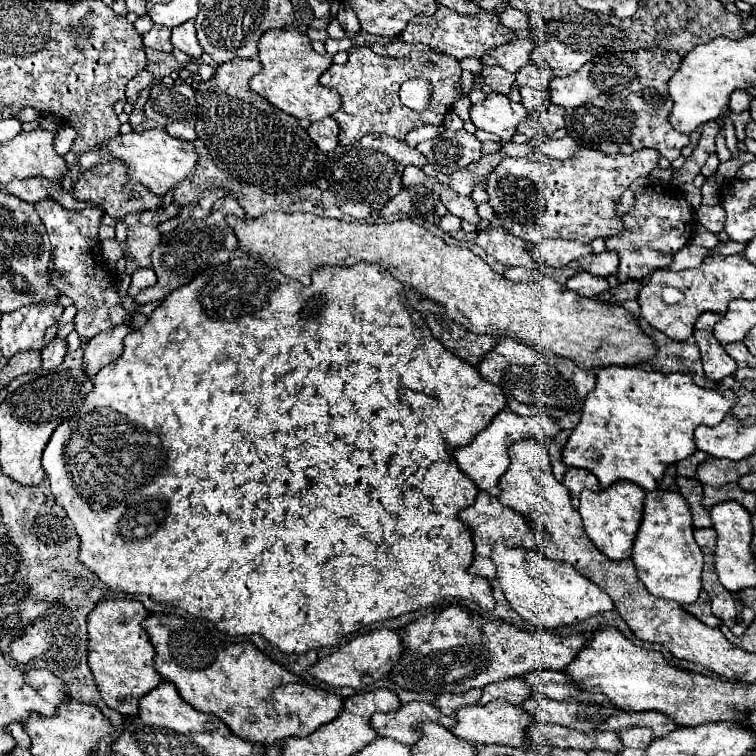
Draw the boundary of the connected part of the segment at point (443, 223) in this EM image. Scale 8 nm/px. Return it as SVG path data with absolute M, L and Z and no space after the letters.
M444 215L442 219L440 219L440 227L446 231L446 233L452 233L452 231L458 231L458 229L462 229L462 219L460 217L456 217L456 215Z

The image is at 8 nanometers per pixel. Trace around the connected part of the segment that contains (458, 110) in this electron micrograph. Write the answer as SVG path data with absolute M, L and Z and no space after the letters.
M468 93L464 94L463 98L460 101L457 101L453 105L453 111L464 121L470 122L470 107L472 107L472 103L470 103L470 99L468 98Z

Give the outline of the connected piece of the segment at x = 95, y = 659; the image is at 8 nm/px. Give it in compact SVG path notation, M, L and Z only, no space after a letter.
M134 599L100 601L88 615L88 667L104 703L124 717L136 715L138 699L162 681L152 661L154 647L142 629L142 621L146 617L148 611Z

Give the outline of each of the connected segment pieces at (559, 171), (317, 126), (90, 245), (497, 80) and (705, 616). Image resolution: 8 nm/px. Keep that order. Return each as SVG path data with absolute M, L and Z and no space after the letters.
M580 147L572 157L564 161L548 159L548 157L504 157L494 173L488 177L486 191L490 195L490 205L494 207L500 223L512 235L524 239L526 243L540 243L546 237L572 239L580 243L590 243L596 237L610 237L622 231L622 217L616 215L616 203L622 193L634 183L638 177L648 175L658 167L658 151L640 149L632 155L604 155L594 149Z
M324 117L320 121L314 121L306 131L322 153L336 149L336 145L338 145L338 123L332 117Z
M44 199L36 203L36 213L48 229L48 237L52 243L52 285L60 289L62 295L74 299L74 305L78 309L74 325L80 333L80 339L92 339L96 333L124 323L124 319L128 319L128 311L122 307L120 295L116 291L116 277L110 279L108 271L104 271L106 263L98 239L100 217L104 211L100 207L70 211L52 199Z
M482 67L482 79L488 87L492 87L496 93L502 93L502 95L508 95L510 93L510 87L514 83L514 75L504 71L502 67Z
M706 591L700 593L698 601L690 603L690 605L682 605L682 607L684 607L688 613L692 613L696 619L700 619L702 623L706 623L706 625L710 625L710 627L720 627L720 619L714 617L712 611L710 611L710 597L708 597Z

